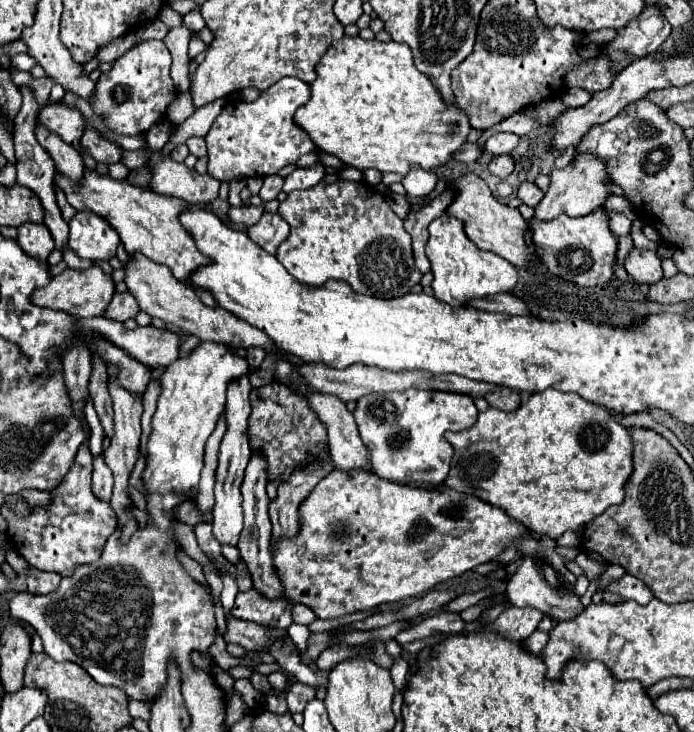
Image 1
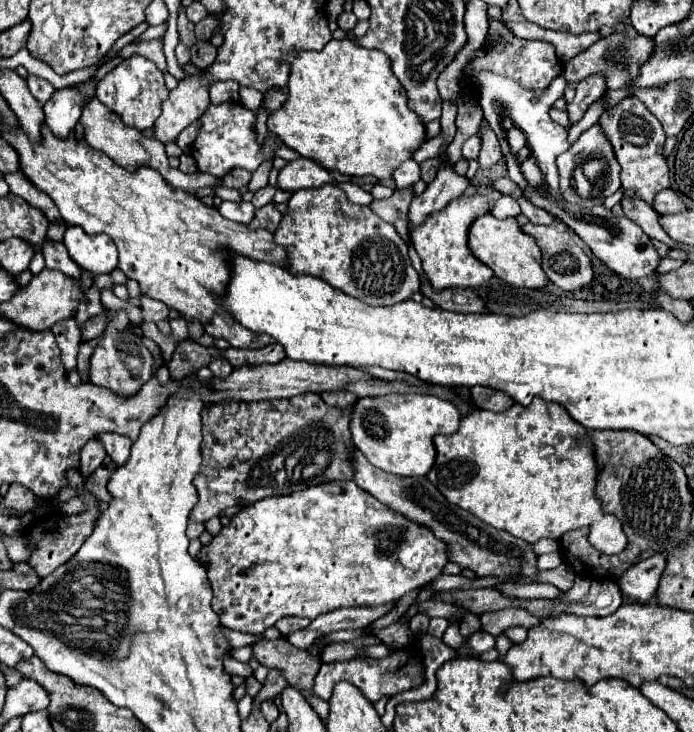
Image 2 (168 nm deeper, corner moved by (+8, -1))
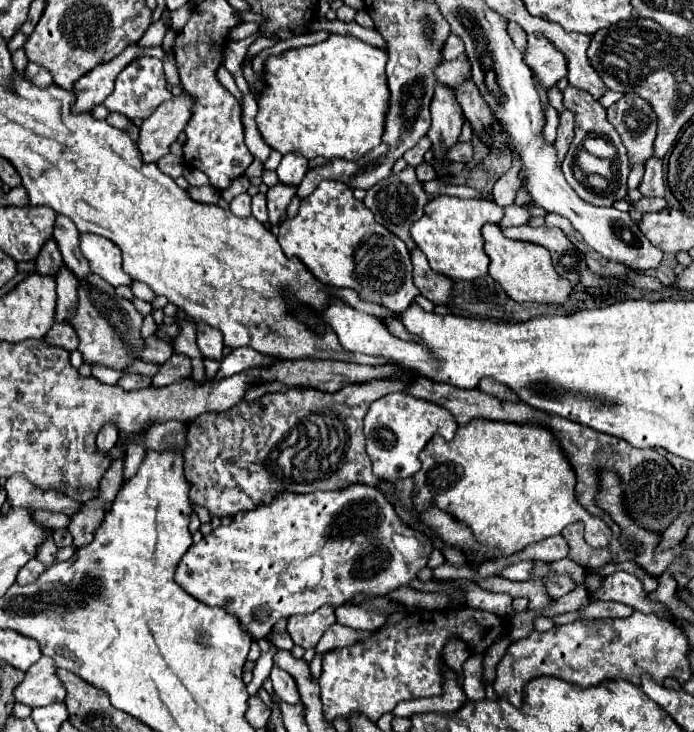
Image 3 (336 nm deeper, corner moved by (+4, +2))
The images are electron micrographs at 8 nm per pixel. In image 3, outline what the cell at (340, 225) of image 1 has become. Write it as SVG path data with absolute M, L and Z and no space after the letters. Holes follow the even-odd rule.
M326 180L300 202L298 214L280 224L278 242L288 258L296 256L322 282L352 288L360 298L404 312L420 294L412 282L412 264L406 244L380 226L372 212L354 198L344 182Z

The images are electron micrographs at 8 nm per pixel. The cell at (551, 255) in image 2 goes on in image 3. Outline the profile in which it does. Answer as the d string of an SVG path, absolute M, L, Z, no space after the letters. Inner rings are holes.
M516 226L516 228L502 228L504 236L510 240L520 240L520 242L532 242L544 246L550 256L556 272L570 280L572 284L578 284L578 276L586 270L586 260L582 252L562 234L560 228L532 228L532 226Z

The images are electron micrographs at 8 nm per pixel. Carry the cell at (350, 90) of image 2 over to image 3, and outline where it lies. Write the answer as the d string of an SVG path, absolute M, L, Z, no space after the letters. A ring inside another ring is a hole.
M330 34L324 42L320 44L314 44L314 46L300 46L300 48L290 48L286 52L282 52L280 56L268 56L266 62L264 62L264 84L266 88L262 90L262 94L258 96L258 114L256 114L256 126L264 138L264 142L280 152L280 154L288 154L288 152L300 152L304 158L316 158L316 156L322 156L326 160L332 160L332 158L344 158L344 160L358 160L362 158L368 150L372 150L376 144L380 144L380 138L382 138L382 132L384 132L384 116L386 116L386 110L388 110L388 82L386 82L386 52L376 48L376 46L370 46L366 42L362 42L360 38L354 38L350 34Z

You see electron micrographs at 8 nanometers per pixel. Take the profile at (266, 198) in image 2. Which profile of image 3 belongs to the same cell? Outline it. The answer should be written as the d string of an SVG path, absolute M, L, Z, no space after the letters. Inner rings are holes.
M256 194L256 196L252 198L252 216L254 216L258 222L262 222L262 224L266 224L266 222L268 222L266 196L264 196L264 194Z

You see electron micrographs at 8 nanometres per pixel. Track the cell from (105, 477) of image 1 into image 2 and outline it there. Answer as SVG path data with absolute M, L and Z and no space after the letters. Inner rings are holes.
M90 439L80 451L80 473L84 477L90 477L102 465L104 457L106 457L106 451L102 443L98 439Z

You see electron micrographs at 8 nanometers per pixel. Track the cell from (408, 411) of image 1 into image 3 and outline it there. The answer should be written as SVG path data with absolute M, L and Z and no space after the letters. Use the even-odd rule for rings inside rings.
M406 392L388 394L376 400L364 418L366 452L372 460L374 474L380 480L396 482L396 480L402 480L404 476L412 476L414 472L418 472L422 466L418 454L424 450L428 440L438 432L440 424L442 424L442 434L446 436L456 434L458 424L454 416L446 408L440 408L432 402L416 400Z

